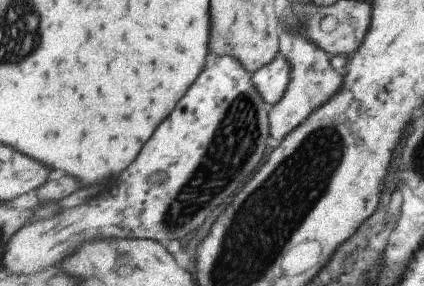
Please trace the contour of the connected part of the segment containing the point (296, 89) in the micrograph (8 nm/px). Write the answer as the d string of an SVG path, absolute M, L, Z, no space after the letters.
M283 28L281 33L281 56L290 62L291 82L283 98L270 112L270 138L273 143L282 141L292 130L305 122L305 118L323 102L327 102L343 84L343 76L331 66L331 57L323 49L317 48L305 35Z

